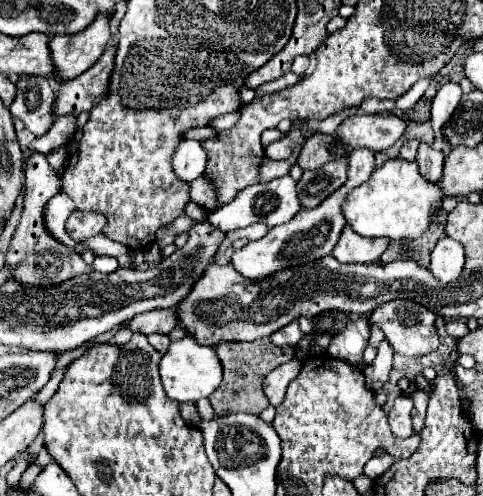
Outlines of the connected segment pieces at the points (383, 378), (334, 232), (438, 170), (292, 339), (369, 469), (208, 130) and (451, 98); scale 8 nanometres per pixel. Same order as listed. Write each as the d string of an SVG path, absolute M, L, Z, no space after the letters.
M383 340L379 346L379 352L377 352L377 358L373 360L373 364L369 364L363 370L365 380L373 392L379 392L385 386L385 382L389 380L391 364L393 364L393 350L389 348L389 342Z
M365 148L353 150L349 156L349 180L341 188L337 188L337 192L327 196L317 208L311 208L311 210L303 208L301 212L297 212L297 216L293 216L293 220L271 228L261 240L249 242L241 250L235 250L233 260L231 260L235 270L241 272L249 280L261 280L261 278L267 278L267 276L283 270L283 268L307 264L307 262L313 262L317 258L331 254L333 246L337 244L337 240L341 236L341 230L345 228L345 216L341 214L341 204L345 202L345 196L353 188L357 188L365 180L369 180L373 170L375 170L373 152L365 150Z
M421 144L419 146L419 154L417 160L421 174L431 180L431 182L439 182L443 176L443 164L445 164L445 154L441 150L431 148L429 144Z
M291 322L287 324L285 328L277 330L271 334L271 342L275 346L297 346L297 342L301 340L301 330L299 330L299 324L297 322Z
M385 456L385 458L371 458L371 460L365 464L363 472L365 472L369 478L377 478L377 476L381 476L381 474L389 468L391 460L395 460L395 458L393 458L393 456Z
M211 126L197 127L189 130L185 134L185 138L193 138L193 140L211 140L217 138L217 130Z
M445 82L435 94L433 104L431 104L431 126L437 136L443 138L443 128L445 124L449 124L453 112L457 110L461 96L463 96L463 90L455 82Z

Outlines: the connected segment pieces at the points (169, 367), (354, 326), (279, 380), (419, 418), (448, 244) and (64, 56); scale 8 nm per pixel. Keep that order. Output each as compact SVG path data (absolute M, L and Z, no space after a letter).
M185 336L181 340L175 340L169 350L165 352L161 364L159 364L161 380L165 394L177 402L197 402L199 398L207 398L213 390L219 388L223 370L221 360L213 346L199 344L193 336Z
M361 316L359 320L349 322L337 336L331 338L327 352L329 356L345 360L349 364L361 364L367 340L369 340L369 326L367 318Z
M299 358L299 360L291 360L291 362L283 364L281 368L275 368L273 372L269 372L265 376L263 390L265 390L265 394L273 406L279 406L283 402L283 396L285 396L289 382L299 376L301 368L303 368L303 360Z
M417 388L417 390L411 394L411 400L413 400L413 404L415 404L413 428L419 432L419 430L423 428L423 420L425 420L425 410L427 410L427 400L429 400L429 394Z
M441 238L431 252L431 274L441 282L441 284L451 284L453 280L459 278L461 270L465 264L465 252L459 242L453 238Z
M97 16L89 28L75 36L53 36L49 50L55 64L55 74L61 78L61 82L73 80L75 76L81 76L85 70L89 70L105 52L109 38L111 32L107 16Z

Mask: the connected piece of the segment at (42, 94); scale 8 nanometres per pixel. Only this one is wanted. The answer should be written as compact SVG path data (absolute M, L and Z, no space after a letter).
M19 76L17 96L9 106L11 114L35 134L43 136L53 126L55 90L45 76Z

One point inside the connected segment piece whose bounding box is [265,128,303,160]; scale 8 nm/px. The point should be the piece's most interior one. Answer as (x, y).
(281, 150)

